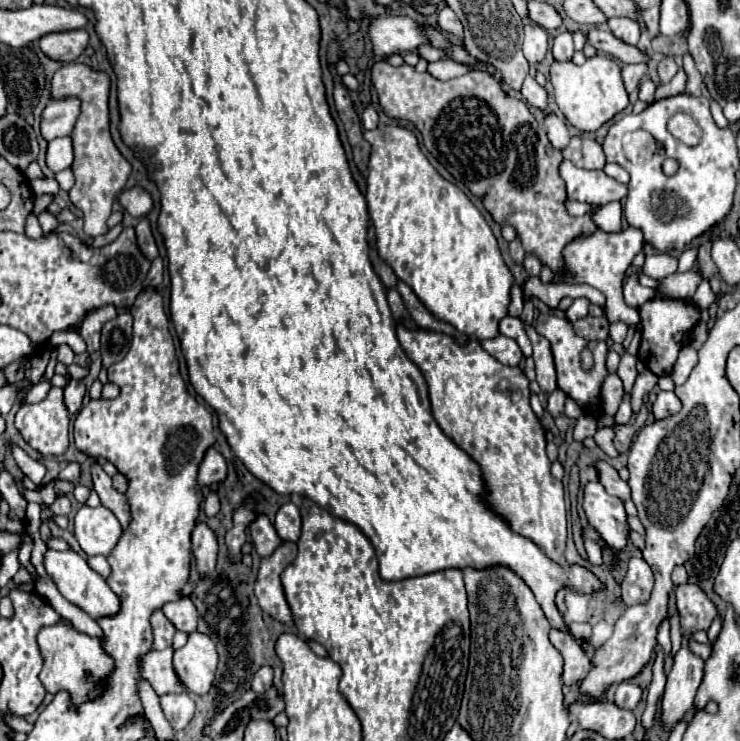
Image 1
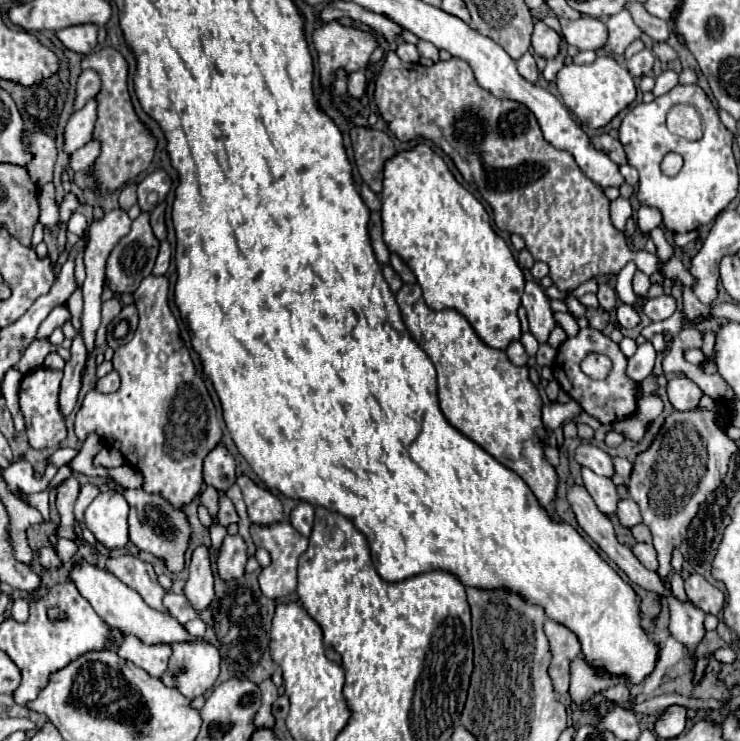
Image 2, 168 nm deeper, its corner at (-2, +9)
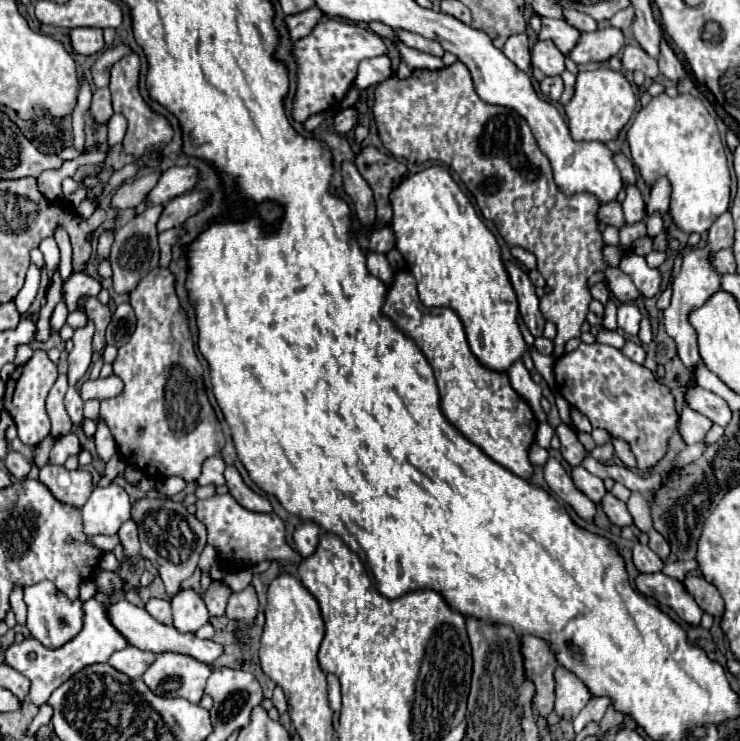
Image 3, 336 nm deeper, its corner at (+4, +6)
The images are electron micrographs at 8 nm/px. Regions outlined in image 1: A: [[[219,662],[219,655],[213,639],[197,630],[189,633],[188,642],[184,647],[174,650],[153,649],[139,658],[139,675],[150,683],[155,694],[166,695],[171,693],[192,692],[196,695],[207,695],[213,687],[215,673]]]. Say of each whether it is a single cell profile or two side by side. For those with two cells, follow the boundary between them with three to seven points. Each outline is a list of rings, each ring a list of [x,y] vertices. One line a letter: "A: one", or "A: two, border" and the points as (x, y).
A: two, border (175, 650), (172, 654), (173, 671), (185, 689)

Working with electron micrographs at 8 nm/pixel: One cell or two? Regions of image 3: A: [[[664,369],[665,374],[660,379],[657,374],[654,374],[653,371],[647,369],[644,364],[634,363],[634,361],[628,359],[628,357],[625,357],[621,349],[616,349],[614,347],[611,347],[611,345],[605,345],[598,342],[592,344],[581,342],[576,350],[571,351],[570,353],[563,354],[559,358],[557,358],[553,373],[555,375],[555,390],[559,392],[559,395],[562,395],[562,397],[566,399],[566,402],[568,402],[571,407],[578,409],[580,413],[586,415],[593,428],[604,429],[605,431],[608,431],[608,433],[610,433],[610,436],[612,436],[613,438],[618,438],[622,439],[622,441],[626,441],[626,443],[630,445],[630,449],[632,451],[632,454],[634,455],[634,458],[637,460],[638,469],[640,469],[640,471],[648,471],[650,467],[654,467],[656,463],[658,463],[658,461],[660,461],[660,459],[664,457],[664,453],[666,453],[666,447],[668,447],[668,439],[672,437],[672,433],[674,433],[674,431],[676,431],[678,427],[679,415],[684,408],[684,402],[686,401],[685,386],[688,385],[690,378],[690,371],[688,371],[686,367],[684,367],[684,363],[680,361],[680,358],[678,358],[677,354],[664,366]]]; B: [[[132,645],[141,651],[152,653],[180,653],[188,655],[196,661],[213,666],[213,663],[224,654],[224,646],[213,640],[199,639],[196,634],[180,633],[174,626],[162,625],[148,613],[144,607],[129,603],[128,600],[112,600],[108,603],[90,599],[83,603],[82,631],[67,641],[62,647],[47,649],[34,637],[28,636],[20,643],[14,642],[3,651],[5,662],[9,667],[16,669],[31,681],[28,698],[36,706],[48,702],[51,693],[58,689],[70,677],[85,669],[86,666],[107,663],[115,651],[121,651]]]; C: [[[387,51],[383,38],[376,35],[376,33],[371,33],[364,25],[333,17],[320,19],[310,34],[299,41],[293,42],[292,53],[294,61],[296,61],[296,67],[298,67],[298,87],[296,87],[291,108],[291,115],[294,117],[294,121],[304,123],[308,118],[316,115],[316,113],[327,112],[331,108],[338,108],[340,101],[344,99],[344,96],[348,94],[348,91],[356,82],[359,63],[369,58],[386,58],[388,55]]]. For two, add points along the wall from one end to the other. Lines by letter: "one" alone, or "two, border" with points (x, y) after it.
A: two, border (661, 378), (661, 381), (673, 395), (675, 410), (679, 414)
B: two, border (108, 603), (106, 605), (106, 615), (113, 626), (130, 644)
C: one

